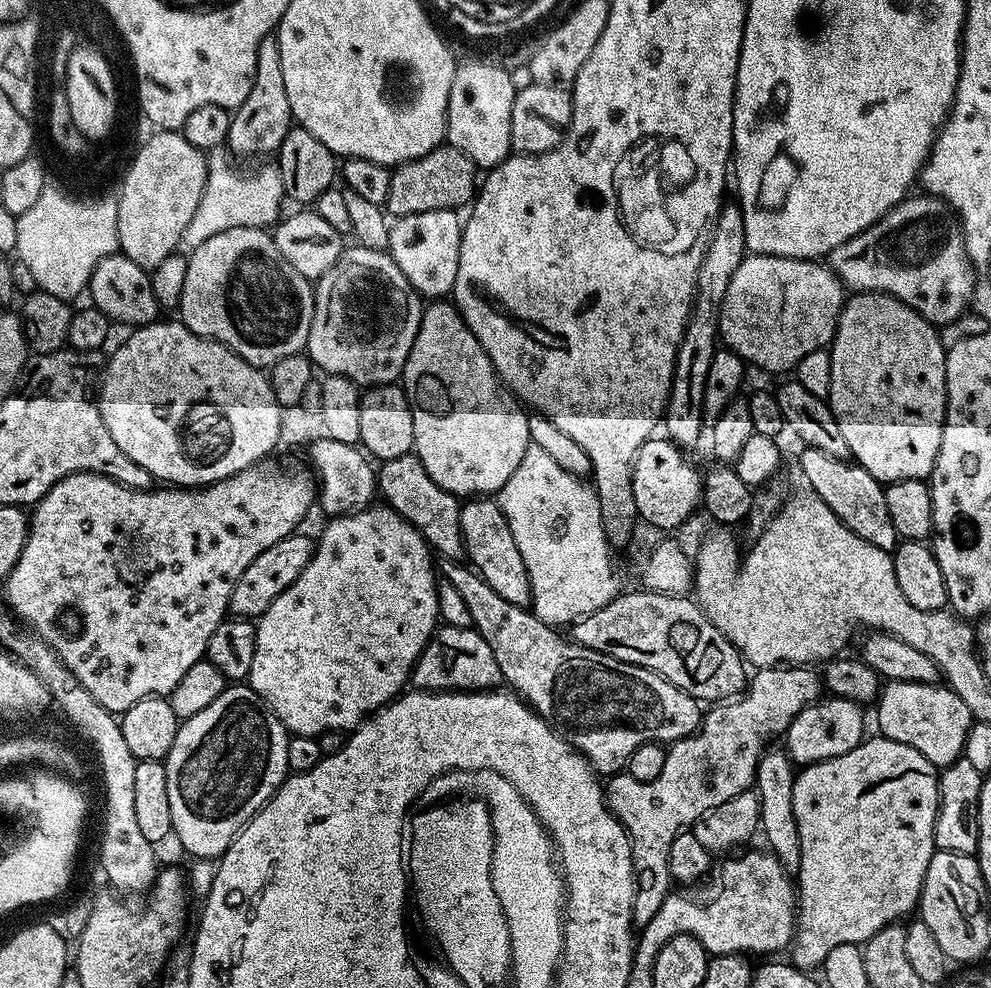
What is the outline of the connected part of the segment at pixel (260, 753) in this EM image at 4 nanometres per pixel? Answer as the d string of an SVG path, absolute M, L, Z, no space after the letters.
M236 682L231 686L225 687L224 692L218 694L218 698L214 698L214 702L210 702L210 706L206 706L206 710L194 714L194 718L183 721L177 727L174 746L170 746L170 750L162 763L166 770L166 794L170 794L172 831L175 839L180 839L181 846L189 852L189 857L212 860L213 858L223 856L225 850L231 846L232 839L244 829L245 824L252 819L252 815L278 791L280 785L284 783L286 777L289 775L288 763L286 762L286 746L288 745L289 735L290 733L285 728L284 723L264 705L264 701L261 700L258 693L244 682Z

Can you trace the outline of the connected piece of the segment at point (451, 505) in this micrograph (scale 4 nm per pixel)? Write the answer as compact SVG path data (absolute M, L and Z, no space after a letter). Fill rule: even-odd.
M415 454L385 460L379 465L378 492L381 497L384 495L383 503L415 526L429 548L439 555L441 552L444 560L459 561L465 555L460 525L461 501L454 494L442 490L442 486L438 486L438 482L426 474L422 462Z

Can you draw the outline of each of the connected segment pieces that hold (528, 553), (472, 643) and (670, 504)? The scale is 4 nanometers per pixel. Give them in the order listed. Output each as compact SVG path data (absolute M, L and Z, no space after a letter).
M532 442L529 443L526 454L522 454L518 470L514 470L514 474L506 478L506 486L500 488L498 503L510 526L510 534L514 534L518 554L522 554L522 562L526 562L526 574L532 587L531 611L536 613L542 623L553 626L571 625L592 612L597 612L615 598L618 587L616 588L616 572L612 569L614 552L602 530L602 514L596 489L587 479L562 470L562 466L556 465L550 459L550 454L542 450L539 442Z
M440 626L432 633L431 640L416 660L416 665L412 667L410 684L413 689L425 692L486 692L495 689L501 680L498 662L494 659L494 650L490 650L490 642L486 642L482 634L478 634L471 626L467 628Z
M667 438L647 440L632 463L632 489L636 515L656 528L676 528L684 524L702 500L702 472L687 460L685 449Z

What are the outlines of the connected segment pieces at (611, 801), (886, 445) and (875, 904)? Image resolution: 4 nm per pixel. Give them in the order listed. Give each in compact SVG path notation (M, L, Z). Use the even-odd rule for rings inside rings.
M773 666L755 669L742 695L727 702L717 703L703 713L698 731L675 741L667 749L666 766L662 766L662 774L650 782L642 782L627 774L616 774L606 784L606 803L620 824L628 832L632 843L632 871L636 873L636 893L632 903L632 923L643 926L658 914L662 902L668 897L674 881L670 874L670 842L679 832L691 829L692 825L706 815L714 806L722 806L722 802L730 802L734 794L742 794L753 787L756 778L756 767L766 751L764 739L787 733L790 722L807 704L821 699L822 680L812 673L808 666Z
M862 292L852 294L844 301L844 309L840 315L838 334L830 345L830 386L827 394L828 405L832 408L838 427L842 429L842 435L846 437L851 459L861 464L874 479L887 486L899 480L927 481L934 470L934 462L938 458L938 450L942 446L942 434L944 433L944 417L948 414L948 395L946 394L946 362L944 357L946 349L940 340L940 333L928 319L920 316L910 306L906 306L901 300L892 296L886 296L882 292Z
M877 735L875 739L865 739L857 748L842 754L838 758L809 764L801 767L795 773L793 782L794 818L798 822L798 838L802 846L800 871L798 873L798 911L794 929L794 943L790 948L790 953L792 952L790 963L796 968L819 969L834 946L840 946L843 943L863 946L870 937L878 934L878 930L882 930L882 926L903 921L905 919L903 916L911 908L913 911L919 905L920 891L924 885L926 870L930 866L930 858L938 851L936 846L936 815L940 809L940 778L936 765L931 764L922 754L918 754L918 750L914 750L902 742L887 740L882 735Z

